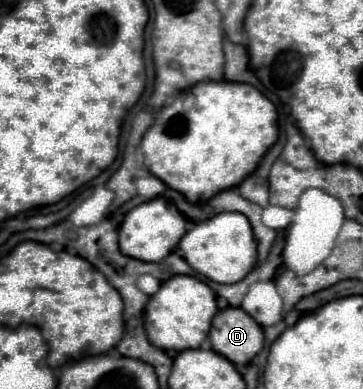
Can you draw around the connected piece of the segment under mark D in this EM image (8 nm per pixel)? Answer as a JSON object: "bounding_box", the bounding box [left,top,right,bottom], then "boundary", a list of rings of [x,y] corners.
{"bounding_box":[210,308,264,366],"boundary":[[[226,308],[212,320],[210,344],[216,354],[244,366],[262,350],[264,332],[242,308]]]}

